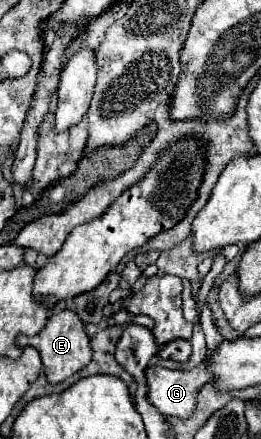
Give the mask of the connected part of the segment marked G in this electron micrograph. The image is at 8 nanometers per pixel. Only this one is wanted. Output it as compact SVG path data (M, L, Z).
M203 360L191 370L169 370L163 366L149 368L149 402L165 416L189 418L195 412L199 390L213 378L207 364L209 362Z

